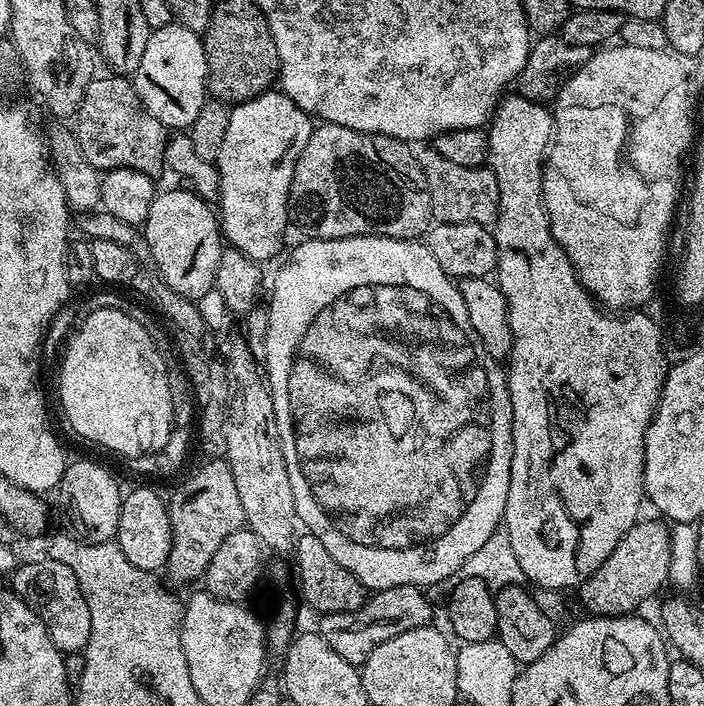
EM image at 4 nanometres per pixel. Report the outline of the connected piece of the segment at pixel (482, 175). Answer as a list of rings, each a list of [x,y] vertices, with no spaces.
[[[432,146],[421,148],[424,149],[419,149],[418,159],[430,194],[433,221],[442,224],[470,222],[485,226],[495,225],[498,214],[498,178],[492,169],[487,166],[458,166],[457,163],[442,157]]]

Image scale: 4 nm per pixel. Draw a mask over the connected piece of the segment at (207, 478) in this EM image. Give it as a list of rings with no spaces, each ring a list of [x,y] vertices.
[[[208,458],[203,462],[205,464],[197,472],[190,473],[177,486],[176,493],[172,497],[169,495],[166,500],[172,531],[172,549],[166,576],[173,585],[199,581],[206,566],[210,566],[210,558],[214,558],[214,550],[226,542],[226,534],[234,534],[234,530],[245,527],[238,486],[234,486],[234,474],[227,459]]]

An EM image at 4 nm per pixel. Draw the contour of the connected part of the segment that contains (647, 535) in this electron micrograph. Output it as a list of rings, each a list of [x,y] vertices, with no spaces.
[[[641,518],[635,526],[614,546],[610,558],[594,570],[590,579],[579,585],[580,604],[585,613],[594,616],[627,616],[640,610],[640,607],[659,590],[668,584],[670,570],[670,528],[663,519]]]

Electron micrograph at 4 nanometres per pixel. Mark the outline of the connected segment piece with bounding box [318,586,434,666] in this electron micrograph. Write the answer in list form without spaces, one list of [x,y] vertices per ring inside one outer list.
[[[394,586],[381,592],[372,592],[365,599],[362,607],[353,612],[321,615],[318,631],[326,646],[330,646],[330,650],[337,652],[341,658],[346,658],[346,662],[360,666],[382,642],[398,634],[406,634],[406,630],[431,625],[432,607],[434,607],[433,601],[425,589],[414,586]]]

